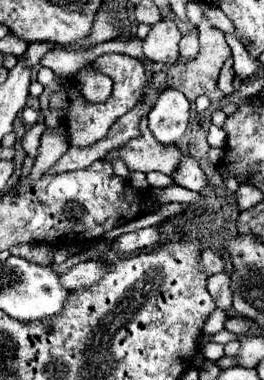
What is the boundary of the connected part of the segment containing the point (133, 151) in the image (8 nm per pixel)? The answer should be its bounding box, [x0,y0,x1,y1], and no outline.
[105,118,183,176]

